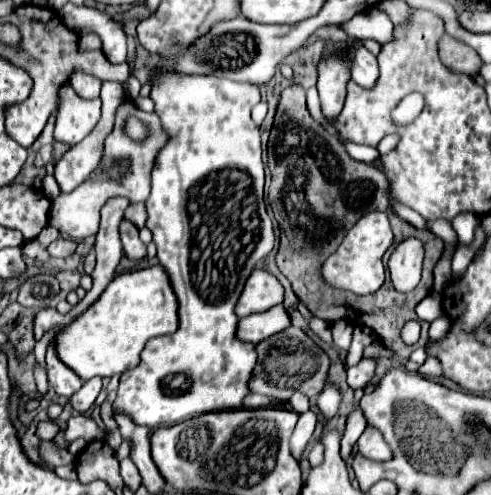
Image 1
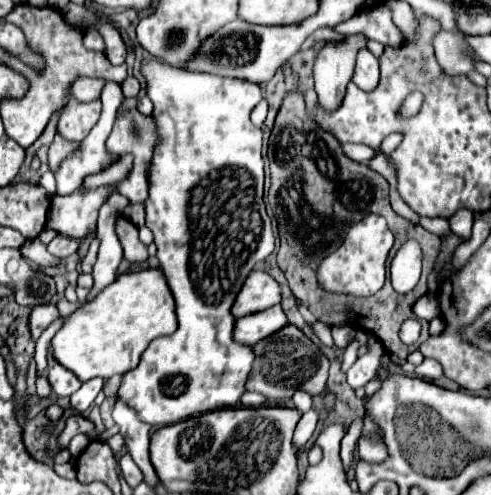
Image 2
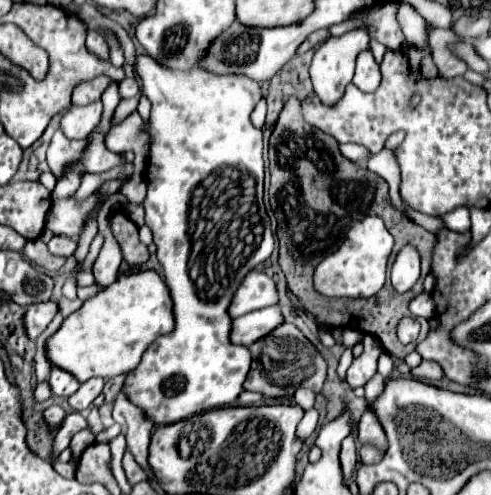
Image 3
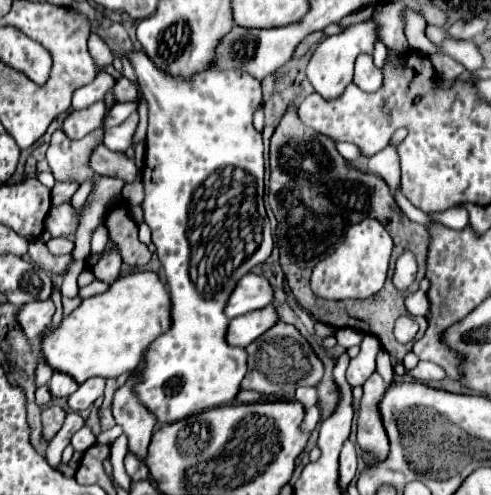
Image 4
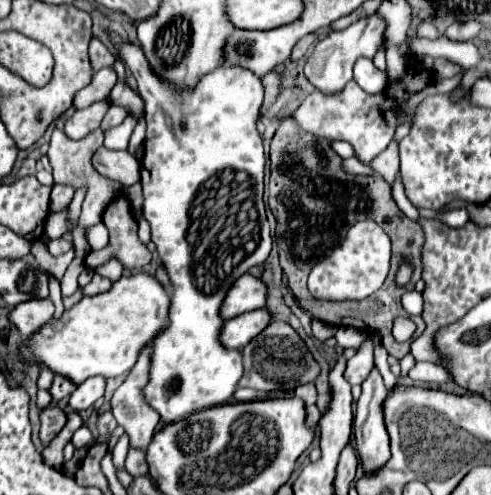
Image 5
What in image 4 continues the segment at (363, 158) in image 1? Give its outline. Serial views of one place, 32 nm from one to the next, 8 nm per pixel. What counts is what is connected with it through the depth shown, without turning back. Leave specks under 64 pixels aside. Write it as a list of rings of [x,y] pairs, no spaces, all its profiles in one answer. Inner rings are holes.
[[[336,142],[336,150],[338,150],[346,160],[356,160],[356,158],[360,158],[360,152],[358,152],[352,144],[348,144],[348,142]]]

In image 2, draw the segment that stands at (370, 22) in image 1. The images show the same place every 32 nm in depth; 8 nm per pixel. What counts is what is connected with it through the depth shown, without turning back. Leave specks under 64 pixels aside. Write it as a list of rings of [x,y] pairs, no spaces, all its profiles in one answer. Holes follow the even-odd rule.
[[[384,4],[352,16],[350,20],[334,26],[334,30],[338,34],[364,34],[384,46],[398,46],[402,42],[402,34],[392,20],[392,10]]]

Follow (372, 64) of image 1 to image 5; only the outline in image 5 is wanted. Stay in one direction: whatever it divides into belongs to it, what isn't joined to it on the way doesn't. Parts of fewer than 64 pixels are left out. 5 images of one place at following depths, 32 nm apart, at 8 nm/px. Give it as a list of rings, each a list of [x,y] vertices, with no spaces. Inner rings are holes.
[[[360,58],[354,66],[354,80],[358,82],[358,86],[362,90],[366,90],[368,94],[376,94],[380,90],[386,88],[388,80],[386,80],[386,74],[380,72],[370,58]]]

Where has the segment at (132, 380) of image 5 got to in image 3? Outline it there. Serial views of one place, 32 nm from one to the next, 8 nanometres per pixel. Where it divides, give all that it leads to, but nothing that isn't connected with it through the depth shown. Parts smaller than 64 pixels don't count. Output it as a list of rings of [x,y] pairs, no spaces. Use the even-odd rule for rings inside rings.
[[[124,390],[116,394],[114,420],[122,426],[122,434],[128,440],[128,450],[134,454],[136,462],[152,478],[152,472],[148,468],[148,444],[150,444],[154,424],[148,420],[148,416],[144,416],[144,412],[140,412],[140,408],[136,408],[136,404],[128,400]]]

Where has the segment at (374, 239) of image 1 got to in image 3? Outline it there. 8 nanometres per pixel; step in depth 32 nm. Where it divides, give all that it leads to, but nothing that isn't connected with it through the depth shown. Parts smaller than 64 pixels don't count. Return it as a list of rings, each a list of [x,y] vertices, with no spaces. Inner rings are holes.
[[[368,216],[362,222],[356,222],[342,246],[326,256],[314,270],[314,290],[322,296],[332,298],[370,298],[382,286],[386,278],[386,266],[394,245],[394,238],[384,228],[378,216]]]

